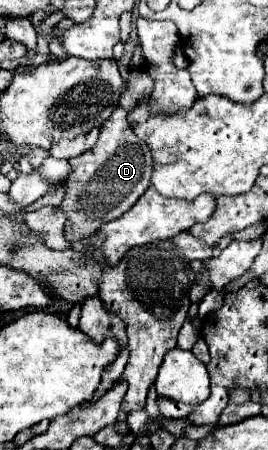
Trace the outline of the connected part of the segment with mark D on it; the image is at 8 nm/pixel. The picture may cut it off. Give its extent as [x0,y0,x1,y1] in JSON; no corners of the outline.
[58,107,152,243]

